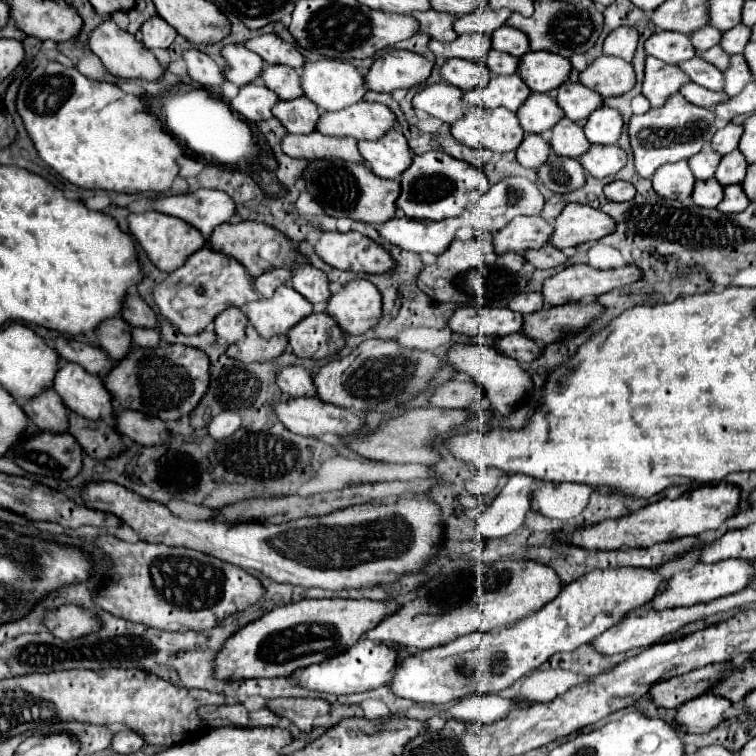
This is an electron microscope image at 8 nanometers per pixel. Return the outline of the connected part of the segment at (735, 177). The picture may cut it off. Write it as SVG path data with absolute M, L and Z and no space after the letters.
M736 149L728 155L722 157L722 163L716 171L716 179L726 187L732 183L742 183L742 179L746 177L746 169L748 169L748 161L746 157Z

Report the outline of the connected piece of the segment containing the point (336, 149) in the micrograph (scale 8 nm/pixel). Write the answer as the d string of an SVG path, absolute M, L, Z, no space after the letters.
M320 131L308 135L286 135L282 151L294 159L342 159L348 163L366 163L358 151L356 139L334 139Z

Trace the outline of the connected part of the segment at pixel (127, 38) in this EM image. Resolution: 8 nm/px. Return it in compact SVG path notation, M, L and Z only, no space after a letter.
M106 19L94 33L90 33L90 49L100 57L100 61L106 65L106 69L120 79L144 79L144 81L158 81L164 77L164 65L154 57L152 51L148 51L142 43L134 39L128 31L122 31L116 27L112 19Z

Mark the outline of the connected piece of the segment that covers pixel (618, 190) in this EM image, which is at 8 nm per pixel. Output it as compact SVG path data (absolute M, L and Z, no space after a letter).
M614 181L610 185L604 187L604 195L610 199L610 201L616 201L616 203L622 203L622 201L630 201L636 197L636 189L632 183L628 181Z

